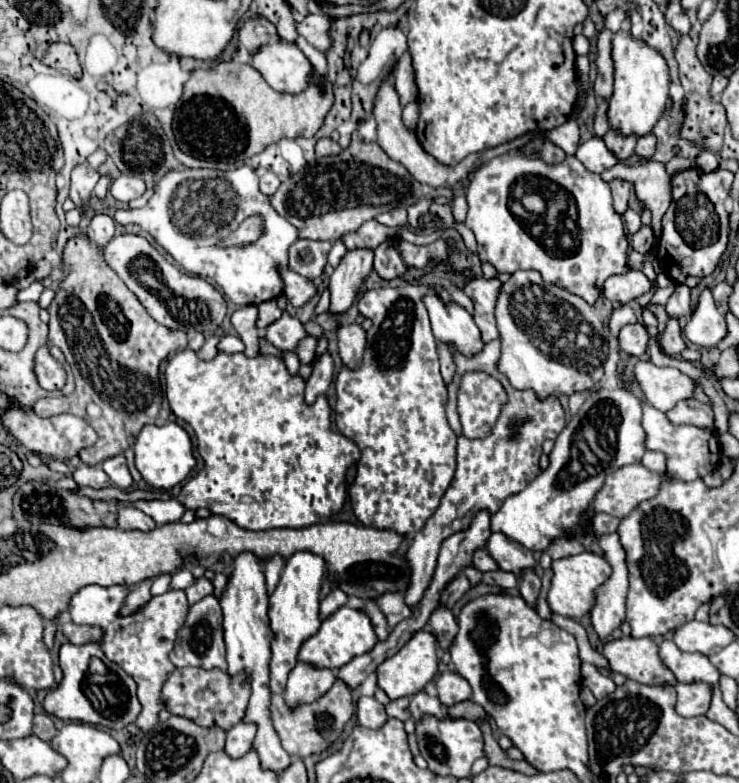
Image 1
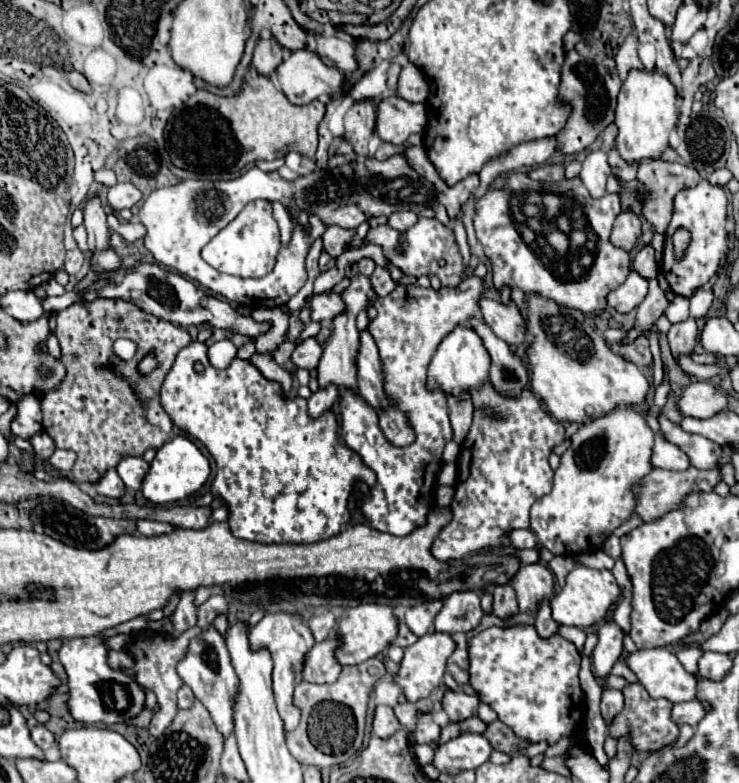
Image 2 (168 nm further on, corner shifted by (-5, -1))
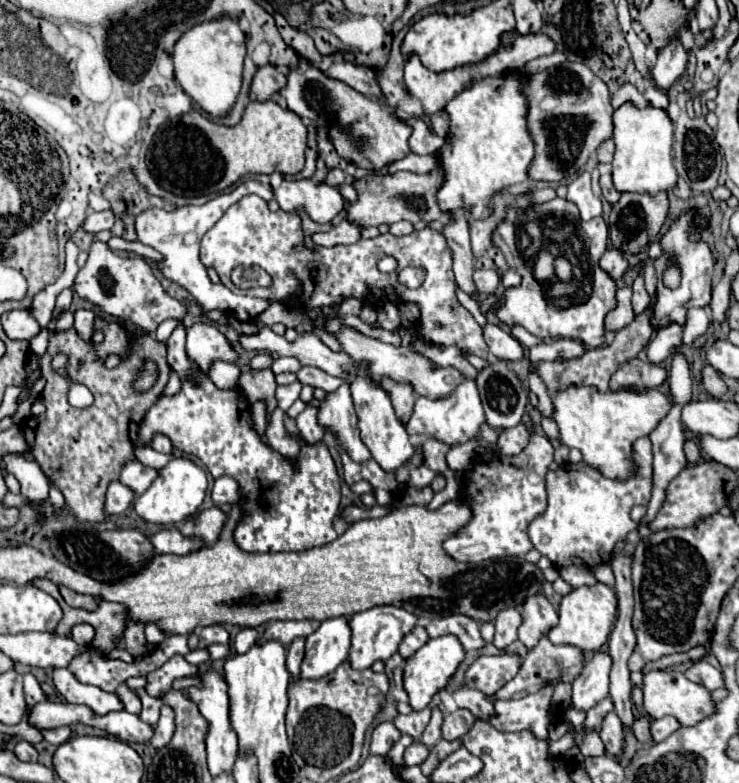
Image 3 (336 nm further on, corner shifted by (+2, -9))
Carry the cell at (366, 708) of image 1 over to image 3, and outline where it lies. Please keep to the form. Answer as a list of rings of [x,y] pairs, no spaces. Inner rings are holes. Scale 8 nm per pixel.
[[[382,722],[374,728],[372,732],[372,742],[370,742],[370,752],[372,754],[382,754],[386,756],[388,750],[392,748],[392,744],[400,738],[400,732],[396,730],[396,726],[392,722]]]

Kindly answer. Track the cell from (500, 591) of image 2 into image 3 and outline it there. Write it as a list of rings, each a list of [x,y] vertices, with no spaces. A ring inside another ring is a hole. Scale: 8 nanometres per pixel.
[[[504,608],[504,610],[500,610],[496,620],[494,620],[494,626],[496,626],[494,646],[504,650],[510,642],[514,642],[518,638],[518,634],[516,634],[516,630],[520,626],[520,612],[518,612],[518,608]]]

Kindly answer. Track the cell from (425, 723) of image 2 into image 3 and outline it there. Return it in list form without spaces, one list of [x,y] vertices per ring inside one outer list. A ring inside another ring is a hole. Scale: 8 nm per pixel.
[[[414,742],[406,748],[404,752],[404,764],[406,766],[412,766],[412,764],[422,764],[424,758],[428,758],[428,752],[430,748],[424,744],[424,742]]]

